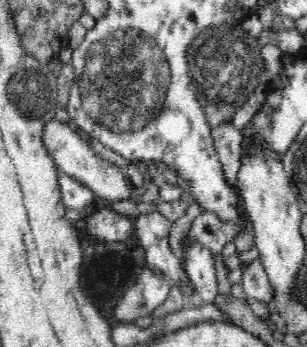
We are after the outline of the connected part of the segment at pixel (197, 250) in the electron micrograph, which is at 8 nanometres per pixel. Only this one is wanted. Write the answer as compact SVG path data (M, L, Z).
M193 242L183 250L185 255L184 269L193 285L195 294L201 297L203 304L213 303L218 296L218 279L215 256L209 248Z

